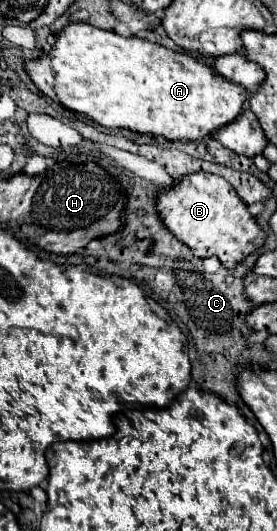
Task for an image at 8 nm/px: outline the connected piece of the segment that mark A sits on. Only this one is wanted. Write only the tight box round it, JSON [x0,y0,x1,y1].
[27,24,249,140]

